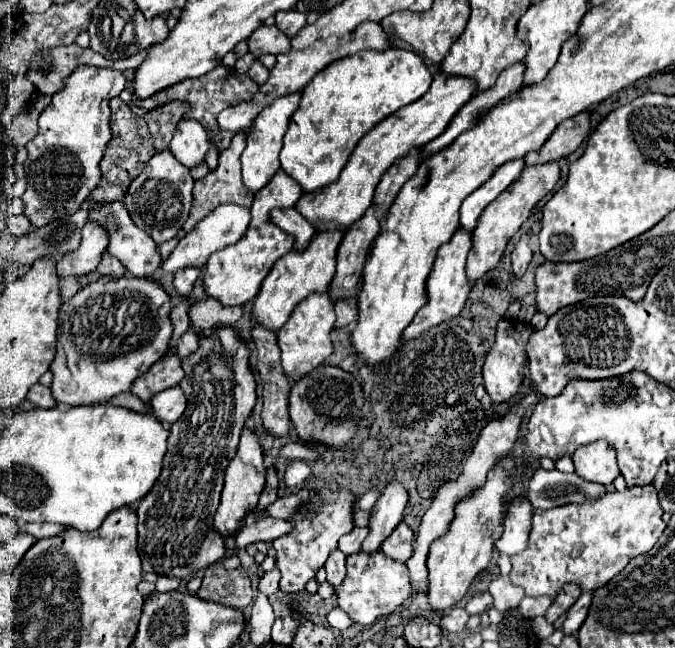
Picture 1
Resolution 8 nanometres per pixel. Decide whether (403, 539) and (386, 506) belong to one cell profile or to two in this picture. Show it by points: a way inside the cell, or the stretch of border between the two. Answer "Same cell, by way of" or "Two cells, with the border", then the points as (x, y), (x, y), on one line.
Two cells, with the border (380, 550), (380, 546), (385, 542), (385, 539), (391, 535), (395, 527), (398, 527), (399, 523), (403, 520)

